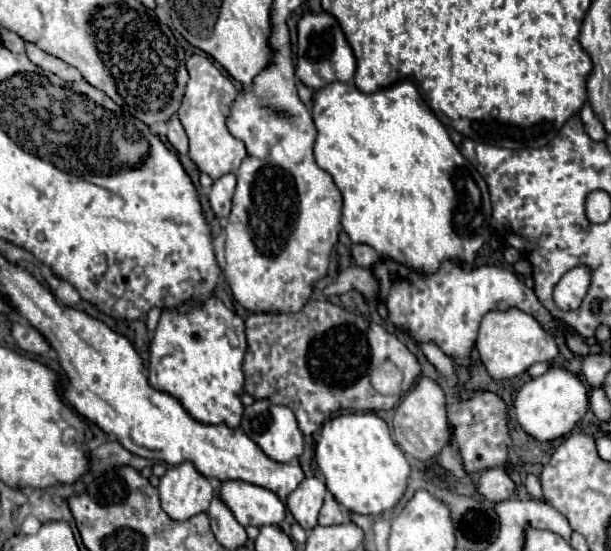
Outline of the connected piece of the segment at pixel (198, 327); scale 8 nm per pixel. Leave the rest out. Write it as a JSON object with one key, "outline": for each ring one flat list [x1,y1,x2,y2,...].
{"outline":[[211,295,205,301,183,301,161,313,149,347,149,383,157,391,181,401,193,419,211,425,225,423,239,429,243,417,241,365,245,351,245,321,227,309,221,299]]}

